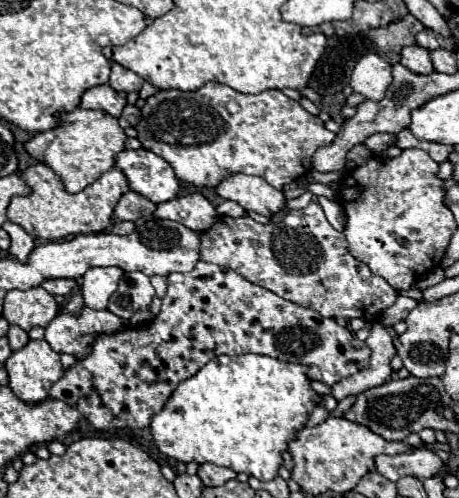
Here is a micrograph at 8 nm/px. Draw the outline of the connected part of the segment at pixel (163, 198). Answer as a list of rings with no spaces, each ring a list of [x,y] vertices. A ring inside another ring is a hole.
[[[144,148],[122,150],[114,156],[114,162],[114,168],[124,172],[130,190],[142,194],[154,204],[168,202],[180,190],[172,166],[164,158]]]

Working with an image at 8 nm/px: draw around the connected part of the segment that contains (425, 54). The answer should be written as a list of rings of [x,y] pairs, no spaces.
[[[406,46],[400,52],[400,64],[412,70],[414,74],[432,74],[434,66],[430,62],[430,52],[420,48],[420,46]]]

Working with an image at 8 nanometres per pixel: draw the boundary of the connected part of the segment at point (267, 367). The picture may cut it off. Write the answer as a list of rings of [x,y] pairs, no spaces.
[[[260,354],[218,356],[200,368],[192,378],[186,378],[168,398],[166,406],[150,420],[152,440],[158,450],[178,462],[212,462],[216,466],[244,472],[258,480],[274,480],[282,464],[282,452],[288,450],[288,442],[304,428],[312,408],[320,402],[318,394],[310,388],[306,366],[280,362]]]

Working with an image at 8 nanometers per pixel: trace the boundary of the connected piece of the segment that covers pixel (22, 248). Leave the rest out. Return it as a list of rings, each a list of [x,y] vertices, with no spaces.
[[[6,222],[2,228],[4,228],[4,230],[10,234],[10,238],[12,238],[12,246],[10,246],[8,252],[10,252],[14,258],[18,258],[18,262],[26,264],[26,262],[28,262],[28,256],[30,256],[30,252],[32,252],[32,248],[34,248],[34,240],[32,240],[30,234],[26,234],[26,230],[22,230],[18,224]]]

